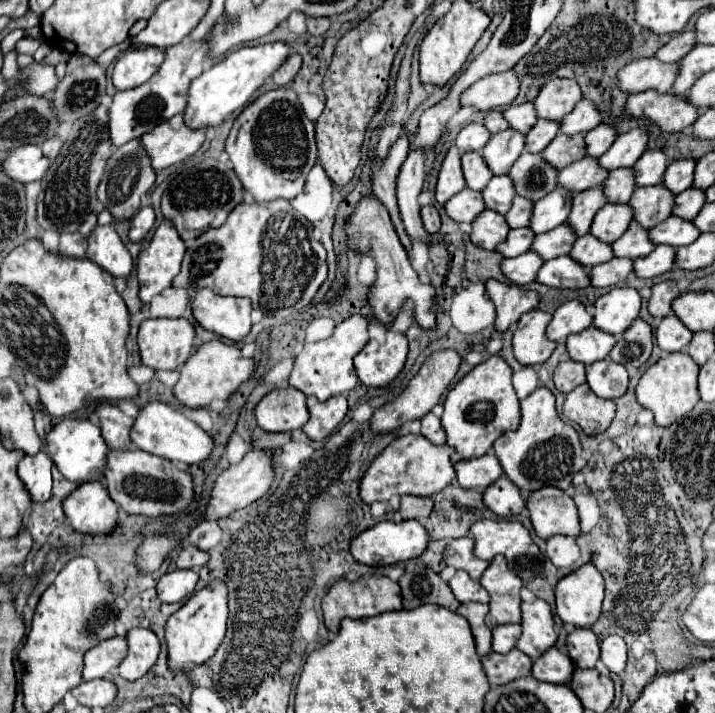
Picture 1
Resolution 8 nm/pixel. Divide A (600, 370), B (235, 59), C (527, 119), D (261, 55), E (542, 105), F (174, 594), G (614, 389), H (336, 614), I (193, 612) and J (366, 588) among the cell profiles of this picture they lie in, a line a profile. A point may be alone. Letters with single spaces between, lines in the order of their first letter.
A G
B D
C
E
F
H J
I

